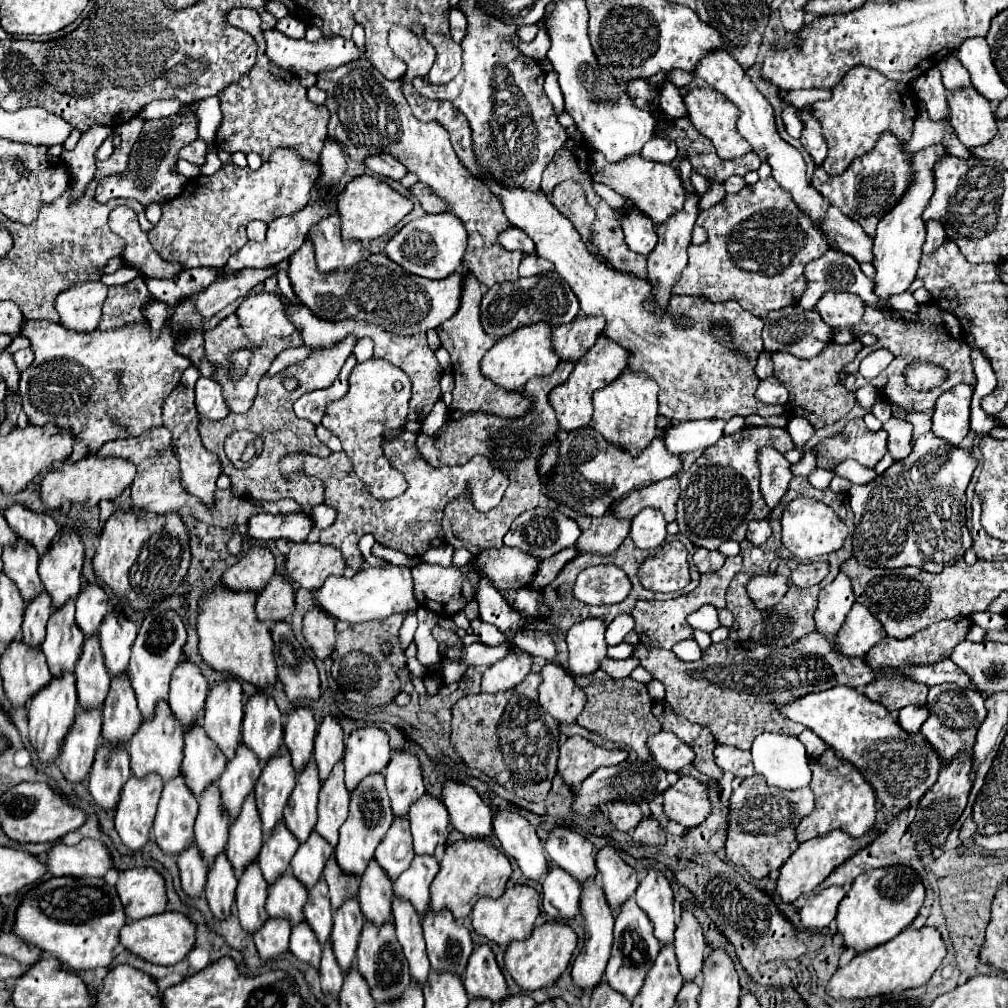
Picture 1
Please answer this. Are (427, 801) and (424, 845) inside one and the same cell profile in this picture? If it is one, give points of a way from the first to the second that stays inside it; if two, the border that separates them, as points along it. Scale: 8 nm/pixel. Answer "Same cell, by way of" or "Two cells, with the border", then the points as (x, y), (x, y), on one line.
Same cell, by way of (421, 844)

